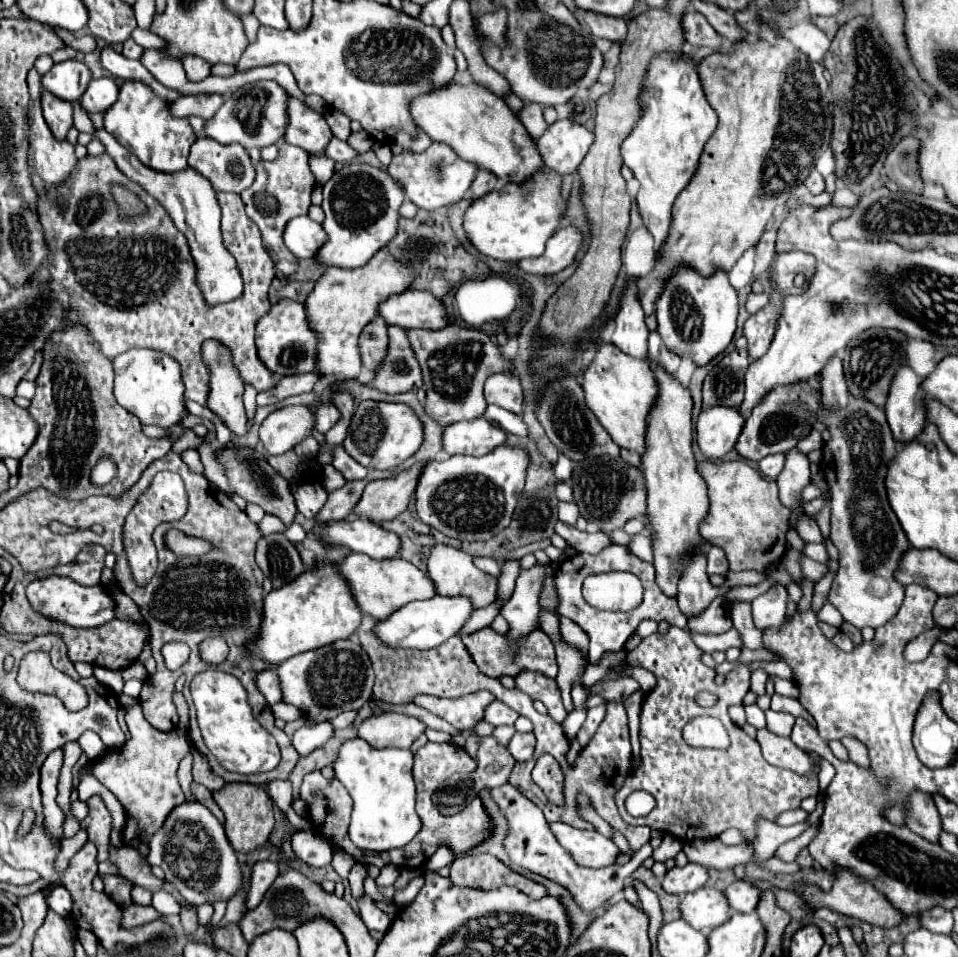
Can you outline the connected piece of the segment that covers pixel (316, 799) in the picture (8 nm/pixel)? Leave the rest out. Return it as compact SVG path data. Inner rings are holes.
M313 771L313 773L305 775L305 779L303 779L301 799L307 801L309 813L313 817L313 825L317 827L317 831L321 831L333 845L339 845L343 851L347 851L349 855L353 855L359 861L359 847L355 847L347 835L349 817L351 817L351 809L353 809L353 801L351 801L351 795L347 793L347 789L337 779L327 781L319 771Z

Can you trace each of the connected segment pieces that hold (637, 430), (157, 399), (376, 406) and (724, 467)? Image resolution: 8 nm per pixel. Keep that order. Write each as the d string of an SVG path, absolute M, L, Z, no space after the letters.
M601 343L595 359L583 371L583 389L585 389L587 407L591 407L591 411L605 427L605 431L611 435L611 439L619 447L643 455L647 417L659 397L659 385L649 363L623 355L611 343Z
M129 349L123 355L113 359L115 367L115 399L121 407L133 413L143 425L171 427L187 413L183 405L183 383L181 369L175 359L153 349Z
M361 401L347 429L347 439L343 441L343 449L363 467L395 469L407 457L411 457L421 447L421 443L423 443L421 421L407 405Z
M703 461L699 473L709 487L709 515L699 531L707 543L723 547L731 571L757 571L767 573L767 567L783 557L787 551L785 533L789 531L791 509L783 507L777 499L777 483L765 479L757 469L739 461Z

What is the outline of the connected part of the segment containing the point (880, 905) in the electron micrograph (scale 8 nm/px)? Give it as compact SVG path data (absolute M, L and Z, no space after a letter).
M839 871L839 875L833 875L833 877L835 877L835 883L833 883L833 891L829 891L829 893L823 893L815 887L805 887L805 897L807 897L809 905L833 909L837 913L855 917L859 921L865 921L865 923L881 927L881 929L899 927L907 919L907 915L903 911L891 907L891 903L887 901L887 897L883 893L875 891L875 887L871 887L871 883L863 883L863 879L859 879L857 875L851 875L851 871Z

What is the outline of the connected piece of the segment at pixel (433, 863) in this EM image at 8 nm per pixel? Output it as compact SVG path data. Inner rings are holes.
M443 845L443 847L439 847L439 851L427 861L427 869L429 869L429 871L439 871L441 867L451 865L451 861L453 861L453 855L451 855L451 851L447 849L447 845Z

